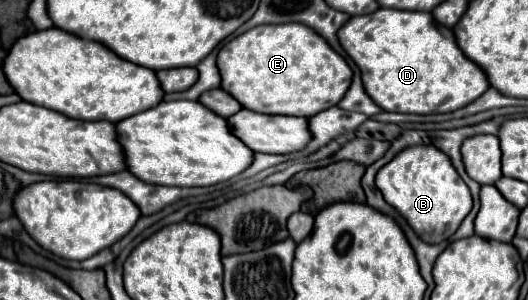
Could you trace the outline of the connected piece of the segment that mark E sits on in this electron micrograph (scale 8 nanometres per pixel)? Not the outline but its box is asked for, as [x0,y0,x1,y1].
[217,23,351,117]

